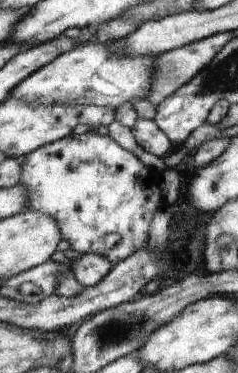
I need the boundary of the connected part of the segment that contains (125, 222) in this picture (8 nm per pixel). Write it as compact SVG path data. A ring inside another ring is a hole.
M91 131L76 135L71 132L69 136L39 147L22 159L18 184L29 191L27 210L39 211L57 220L62 239L69 242L70 248L79 254L93 253L108 258L112 265L116 265L149 244L151 221L164 204L163 192L159 190L162 173L157 173L155 168L143 164L132 152L121 148L111 135L100 136ZM109 234L119 234L119 242L115 246L105 246L105 238Z

